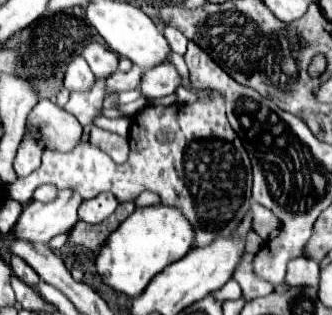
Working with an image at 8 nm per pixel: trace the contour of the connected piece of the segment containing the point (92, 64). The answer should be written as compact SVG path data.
M99 42L85 44L81 56L87 60L89 68L93 70L93 74L97 78L107 78L107 76L117 72L119 56L115 52L111 52L109 48L105 48L103 44L99 44Z

